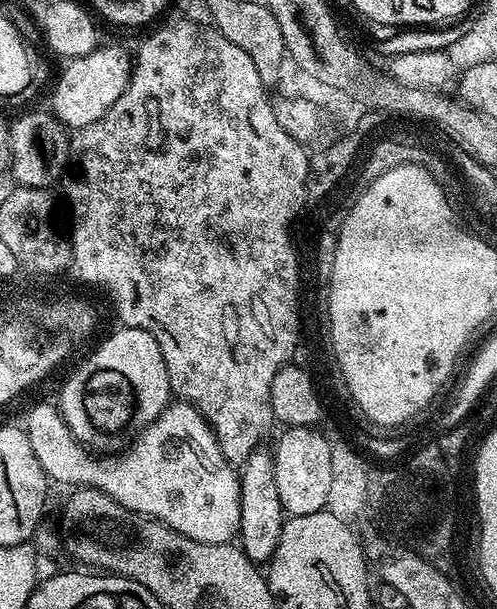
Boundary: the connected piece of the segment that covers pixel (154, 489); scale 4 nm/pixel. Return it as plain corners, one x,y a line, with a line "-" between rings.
54,402
37,404
27,415
25,430
48,480
75,483
71,485
76,488
95,487
125,509
159,519
198,543
230,543
238,536
239,476
221,453
211,426
192,403
168,403
118,458
100,457
84,447
67,428

